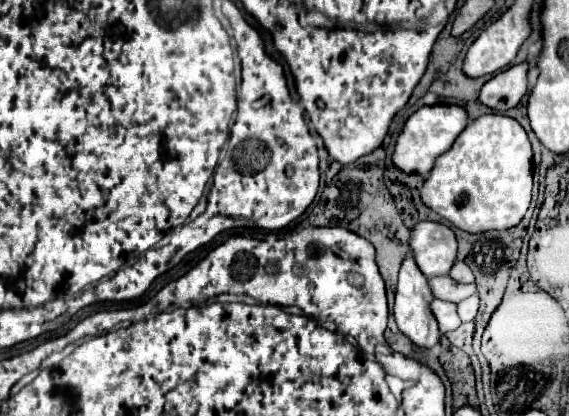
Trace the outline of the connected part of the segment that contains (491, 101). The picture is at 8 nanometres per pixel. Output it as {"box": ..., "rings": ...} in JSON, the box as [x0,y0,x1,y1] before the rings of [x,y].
{"box":[478,62,528,112],"rings":[[[524,62],[508,68],[506,72],[496,74],[482,86],[478,102],[492,110],[498,110],[498,112],[516,108],[528,88],[526,74],[528,74],[528,64],[524,64]]]}

